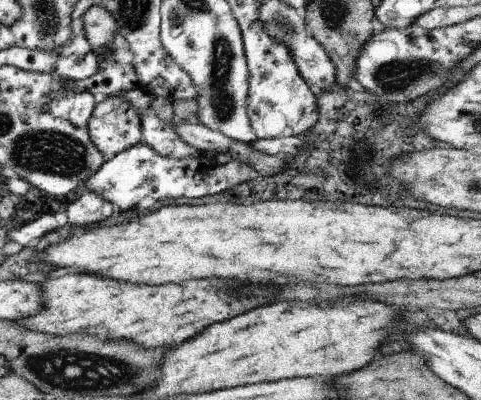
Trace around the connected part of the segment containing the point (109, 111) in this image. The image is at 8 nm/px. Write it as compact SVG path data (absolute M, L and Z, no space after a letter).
M120 93L99 98L88 122L91 142L103 156L115 156L141 143L140 113Z

